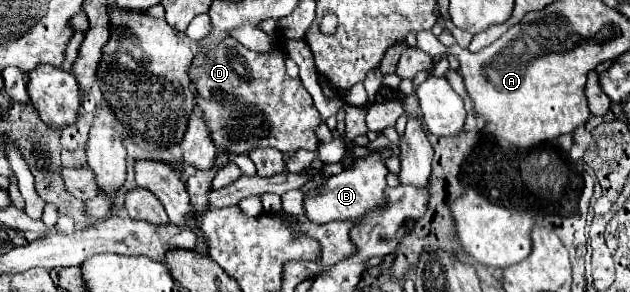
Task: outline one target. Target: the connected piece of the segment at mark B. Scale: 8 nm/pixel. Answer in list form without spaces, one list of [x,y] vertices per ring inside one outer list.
[[[370,151],[366,157],[358,157],[346,167],[342,173],[328,177],[318,191],[310,191],[304,195],[304,213],[314,223],[328,223],[336,219],[358,219],[366,211],[374,209],[376,205],[386,201],[384,187],[386,187],[388,169],[382,161],[380,151]]]

